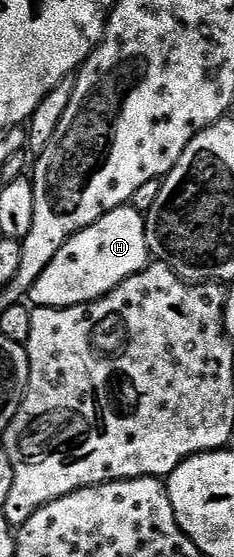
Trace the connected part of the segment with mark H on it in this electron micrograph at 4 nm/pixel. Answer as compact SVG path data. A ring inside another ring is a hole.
M129 203L119 205L113 211L105 213L101 219L94 221L89 227L71 235L61 247L61 251L53 255L49 267L41 271L37 283L33 283L29 301L32 306L41 309L64 309L74 305L84 305L113 291L121 282L137 275L148 264L147 222L144 214L138 213Z

